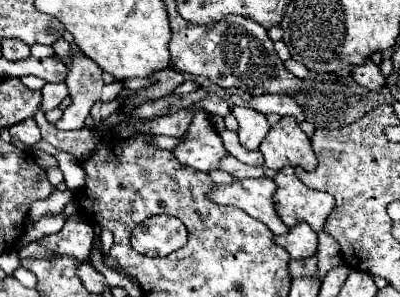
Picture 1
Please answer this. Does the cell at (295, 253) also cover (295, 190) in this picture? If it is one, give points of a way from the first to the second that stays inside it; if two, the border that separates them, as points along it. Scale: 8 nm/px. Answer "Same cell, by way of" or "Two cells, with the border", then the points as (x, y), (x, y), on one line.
Two cells, with the border (289, 228), (292, 228), (294, 225), (297, 225), (298, 223), (306, 222), (317, 234)

